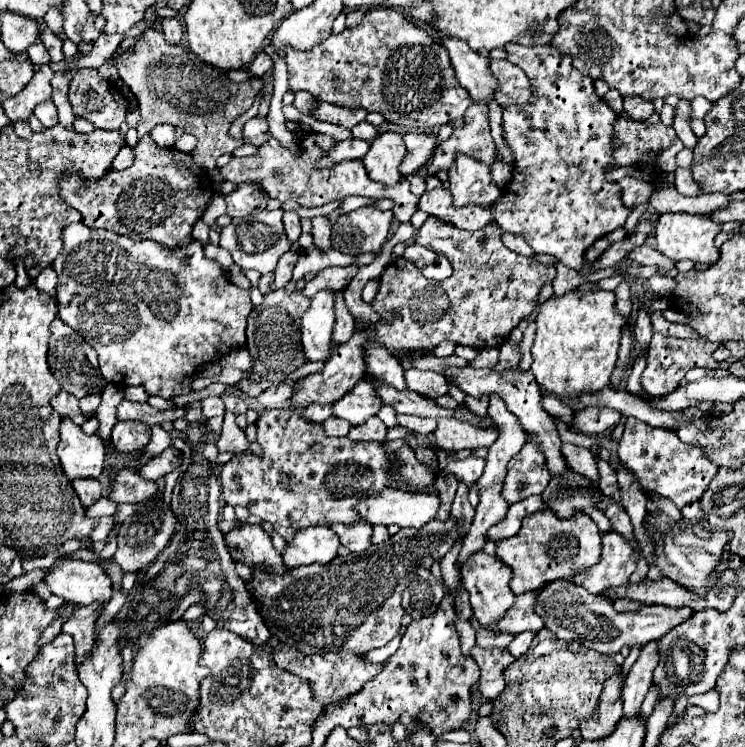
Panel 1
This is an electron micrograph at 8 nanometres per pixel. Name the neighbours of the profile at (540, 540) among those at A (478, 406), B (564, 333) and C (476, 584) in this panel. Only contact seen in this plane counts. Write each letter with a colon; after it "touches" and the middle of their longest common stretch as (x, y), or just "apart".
A: apart
B: apart
C: touches (511, 573)

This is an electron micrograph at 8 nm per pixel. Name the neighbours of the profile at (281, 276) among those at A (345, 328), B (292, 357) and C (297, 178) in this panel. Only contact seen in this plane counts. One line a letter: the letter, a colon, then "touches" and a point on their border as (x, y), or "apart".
A: apart
B: touches (274, 290)
C: apart

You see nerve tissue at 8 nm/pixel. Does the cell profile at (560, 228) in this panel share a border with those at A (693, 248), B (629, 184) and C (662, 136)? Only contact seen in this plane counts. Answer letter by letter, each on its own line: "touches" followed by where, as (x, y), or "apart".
A: apart
B: touches (621, 198)
C: touches (612, 143)

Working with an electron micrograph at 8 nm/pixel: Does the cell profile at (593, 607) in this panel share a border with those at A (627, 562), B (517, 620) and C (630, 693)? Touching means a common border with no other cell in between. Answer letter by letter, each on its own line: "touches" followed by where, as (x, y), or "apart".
A: touches (585, 589)
B: touches (537, 612)
C: touches (649, 641)

